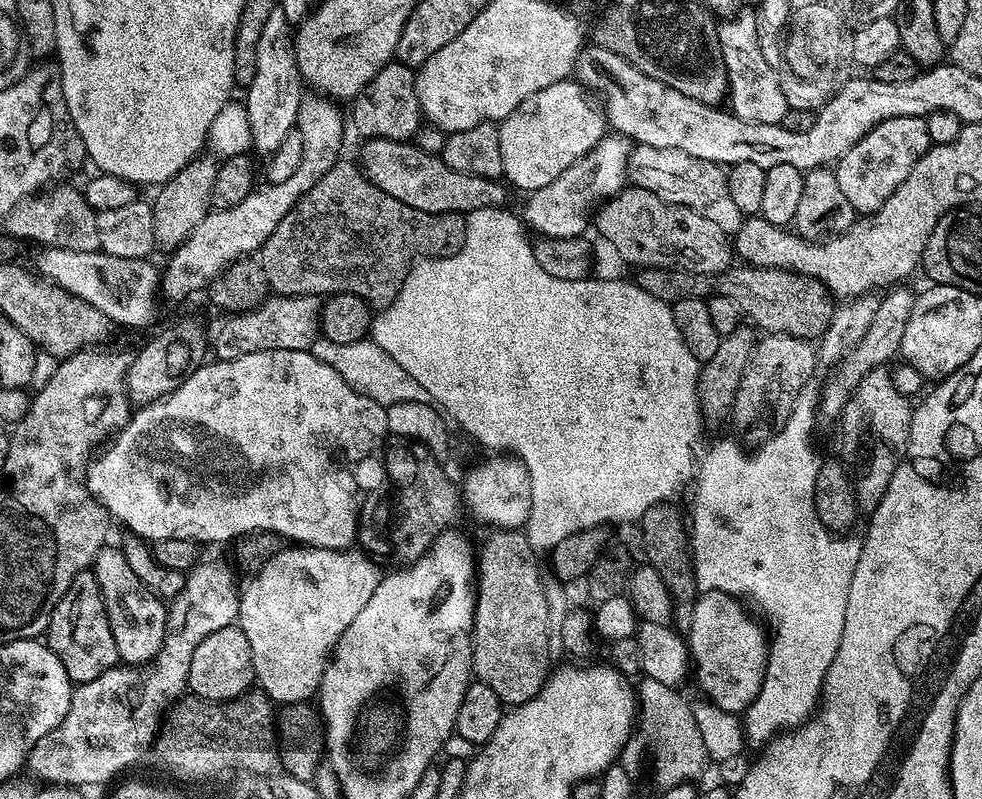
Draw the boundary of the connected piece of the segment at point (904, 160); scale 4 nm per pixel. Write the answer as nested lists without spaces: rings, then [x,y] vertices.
[[[891,116],[888,120],[882,121],[878,126],[871,128],[868,133],[851,149],[844,153],[834,171],[838,178],[838,186],[842,186],[842,194],[850,206],[864,218],[871,217],[873,212],[877,212],[883,204],[906,182],[910,170],[928,153],[930,141],[928,138],[928,121],[915,116]]]

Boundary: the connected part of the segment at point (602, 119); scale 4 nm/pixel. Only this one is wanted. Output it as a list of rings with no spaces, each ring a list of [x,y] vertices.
[[[572,80],[543,87],[524,99],[498,128],[499,154],[507,183],[533,192],[552,183],[566,168],[594,149],[608,128],[603,105],[585,100],[583,87]]]

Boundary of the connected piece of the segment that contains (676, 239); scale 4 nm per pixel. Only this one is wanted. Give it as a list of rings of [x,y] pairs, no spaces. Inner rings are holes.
[[[628,186],[619,195],[612,197],[608,208],[600,216],[600,226],[607,236],[620,247],[625,265],[641,264],[641,269],[665,268],[667,272],[682,272],[686,276],[718,276],[729,271],[734,261],[734,244],[729,233],[722,231],[710,218],[702,218],[693,208],[684,208],[680,204],[668,204],[650,190]]]

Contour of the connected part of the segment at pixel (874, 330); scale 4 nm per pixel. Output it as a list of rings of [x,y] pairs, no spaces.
[[[904,286],[893,287],[883,301],[883,298],[877,303],[876,313],[874,313],[869,328],[865,330],[864,337],[856,344],[852,345],[850,351],[835,365],[836,373],[829,378],[825,384],[822,384],[820,394],[819,415],[839,417],[844,411],[846,402],[852,396],[852,391],[860,384],[862,378],[873,368],[877,366],[887,365],[888,359],[894,357],[900,350],[900,335],[906,328],[906,318],[910,318],[910,310],[914,306],[917,298],[915,291],[911,292],[908,288],[900,288]]]

